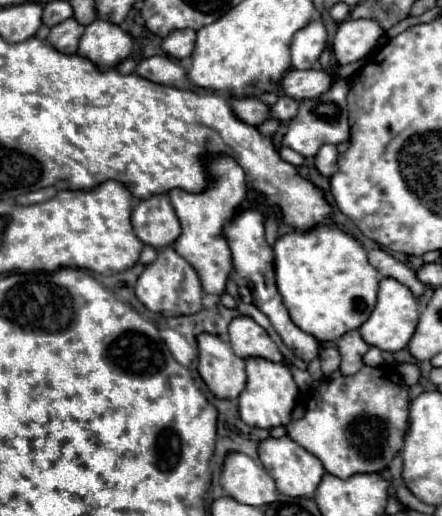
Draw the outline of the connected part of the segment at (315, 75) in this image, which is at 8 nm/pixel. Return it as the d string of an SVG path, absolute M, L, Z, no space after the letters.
M290 68L286 74L282 74L280 88L286 96L294 100L304 98L318 98L324 94L332 84L332 76L324 70L294 70Z

